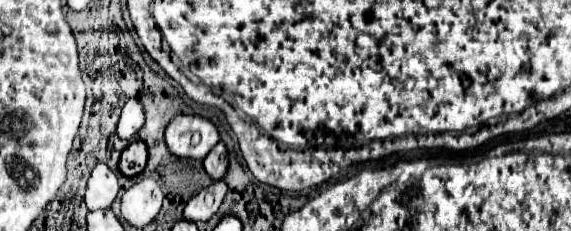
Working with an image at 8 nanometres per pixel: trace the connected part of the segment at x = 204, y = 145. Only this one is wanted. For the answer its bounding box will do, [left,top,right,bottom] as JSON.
[166,115,218,159]

